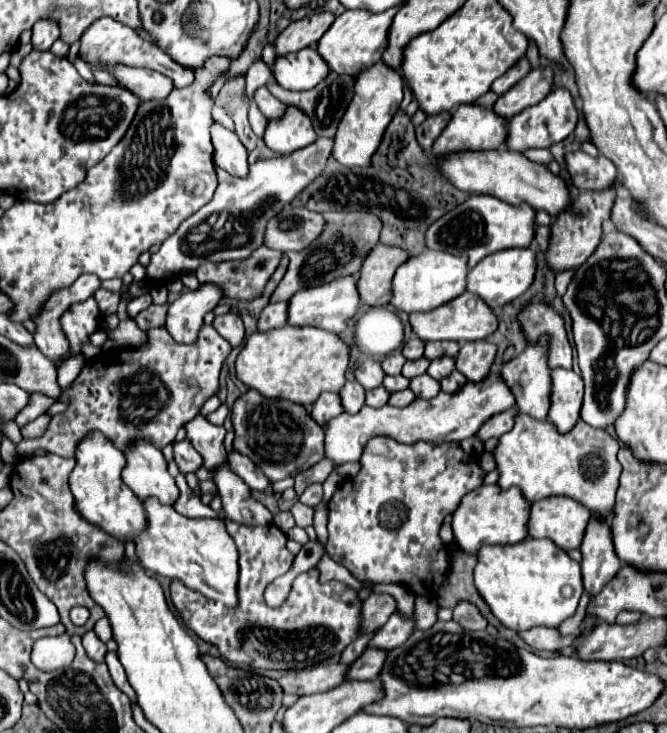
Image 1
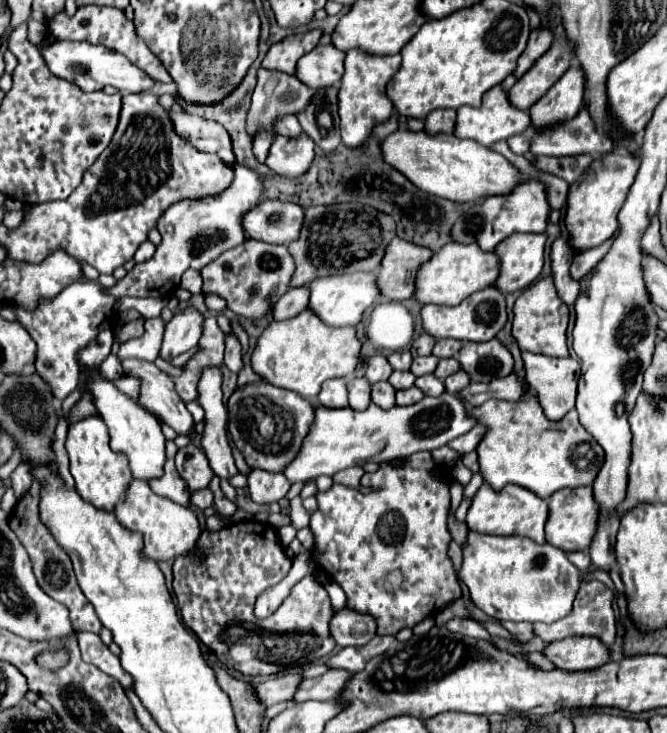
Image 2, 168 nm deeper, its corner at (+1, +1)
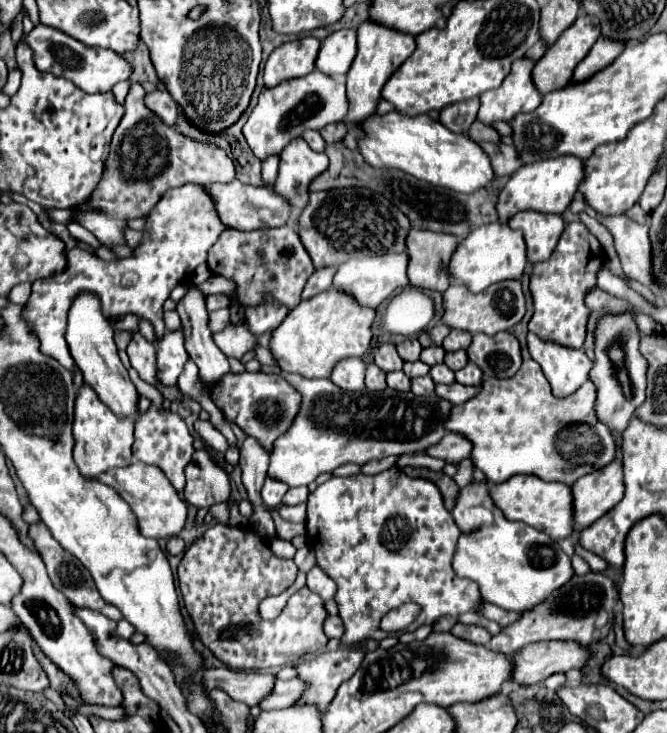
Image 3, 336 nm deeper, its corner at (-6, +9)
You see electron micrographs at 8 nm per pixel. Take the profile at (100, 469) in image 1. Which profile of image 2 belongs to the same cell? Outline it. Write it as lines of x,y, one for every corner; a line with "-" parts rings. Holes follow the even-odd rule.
85,418
69,426
69,434
65,442
77,494
85,502
91,502
95,508
105,512
113,512
113,508
121,500
125,500
129,482
133,480
129,478
129,466
125,466
125,458
121,458
119,454
113,454
113,450
109,448
109,440
111,438
109,438
107,426
101,418

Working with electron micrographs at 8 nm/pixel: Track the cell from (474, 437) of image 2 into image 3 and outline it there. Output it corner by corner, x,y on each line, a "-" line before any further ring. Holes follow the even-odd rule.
446,434
436,446
430,446
428,450
424,450
424,454
434,456
434,458
442,458
448,464
456,464
462,462
464,458
468,458
472,444
464,438
460,438
458,434

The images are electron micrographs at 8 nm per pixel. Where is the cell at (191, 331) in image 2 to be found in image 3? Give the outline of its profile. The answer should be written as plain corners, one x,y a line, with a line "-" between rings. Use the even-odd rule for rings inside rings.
182,330
166,332
156,346
156,380
162,386
176,386
184,370
188,352
184,350

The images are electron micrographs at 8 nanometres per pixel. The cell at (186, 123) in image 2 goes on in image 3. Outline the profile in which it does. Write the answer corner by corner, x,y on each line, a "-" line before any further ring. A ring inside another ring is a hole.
156,88
154,92
146,92
144,104
146,104
148,110
152,110
168,126
172,126
176,122
176,118
178,118
176,104
172,102
170,94
166,90
162,90
162,88

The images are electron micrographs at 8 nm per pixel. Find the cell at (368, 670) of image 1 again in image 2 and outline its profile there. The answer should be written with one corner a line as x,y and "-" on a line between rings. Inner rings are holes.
329,670
323,676
309,678
301,684
301,690
297,692
297,698
293,702
303,700
335,700
337,694
343,692
345,684
353,678
347,670

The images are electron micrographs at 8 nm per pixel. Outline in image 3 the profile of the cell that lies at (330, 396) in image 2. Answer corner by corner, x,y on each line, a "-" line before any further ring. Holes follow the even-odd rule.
344,358
334,366
330,380
342,390
362,390
364,374
366,374
366,364
360,358

